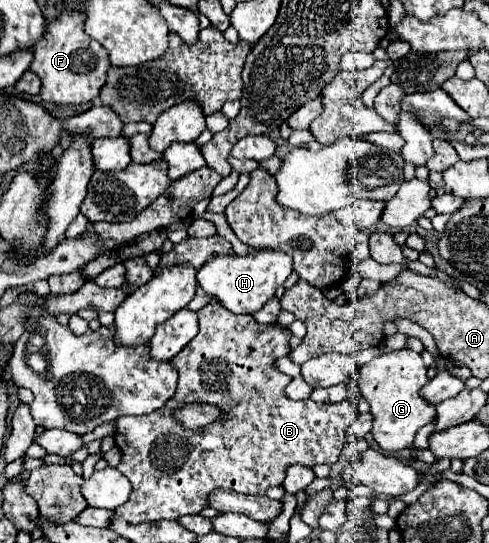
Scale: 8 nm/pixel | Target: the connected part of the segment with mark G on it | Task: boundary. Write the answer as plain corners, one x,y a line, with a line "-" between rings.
396,350
376,356
370,364
360,368
360,390
370,404
374,416
372,436
384,452
398,452
410,448
416,432
436,418
434,404
420,396
420,388
428,382
428,368
422,356
412,350

